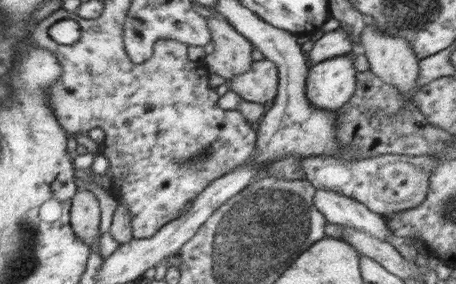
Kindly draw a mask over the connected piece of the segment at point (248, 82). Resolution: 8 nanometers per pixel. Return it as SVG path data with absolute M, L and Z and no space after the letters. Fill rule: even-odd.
M267 59L252 61L251 68L234 76L229 90L252 104L263 105L275 96L275 63Z

